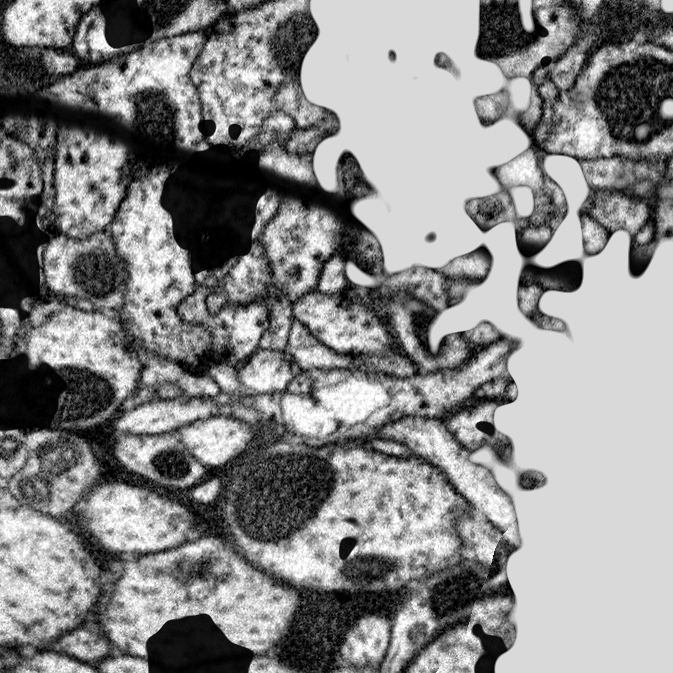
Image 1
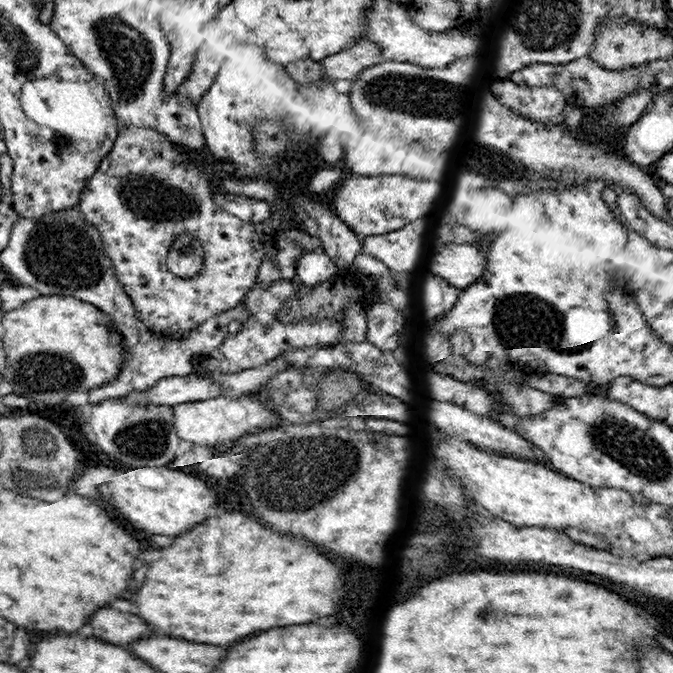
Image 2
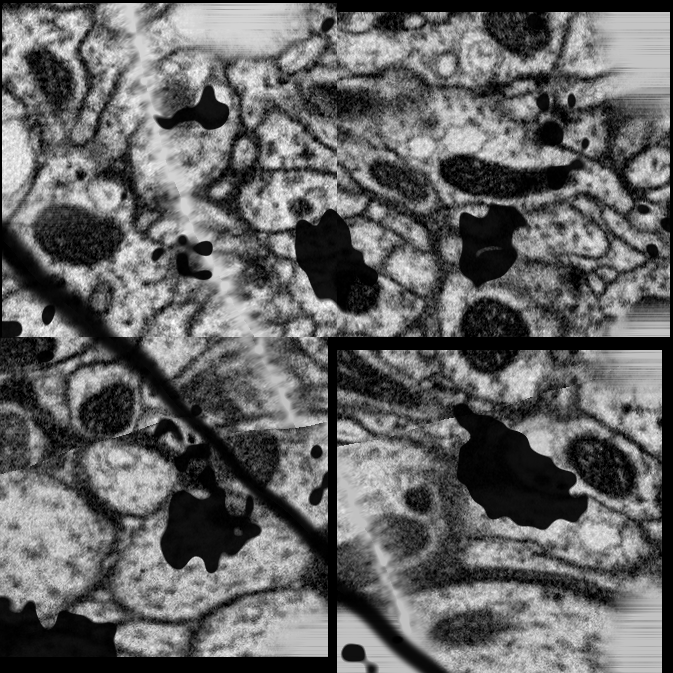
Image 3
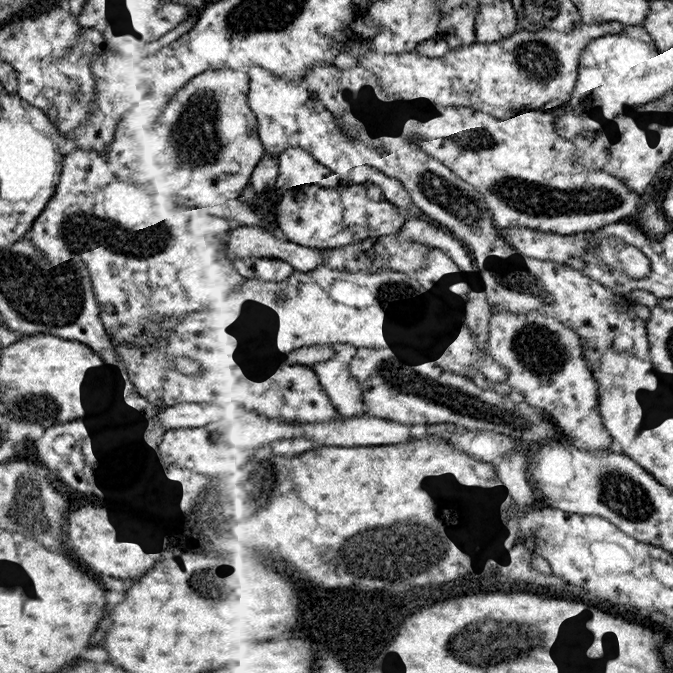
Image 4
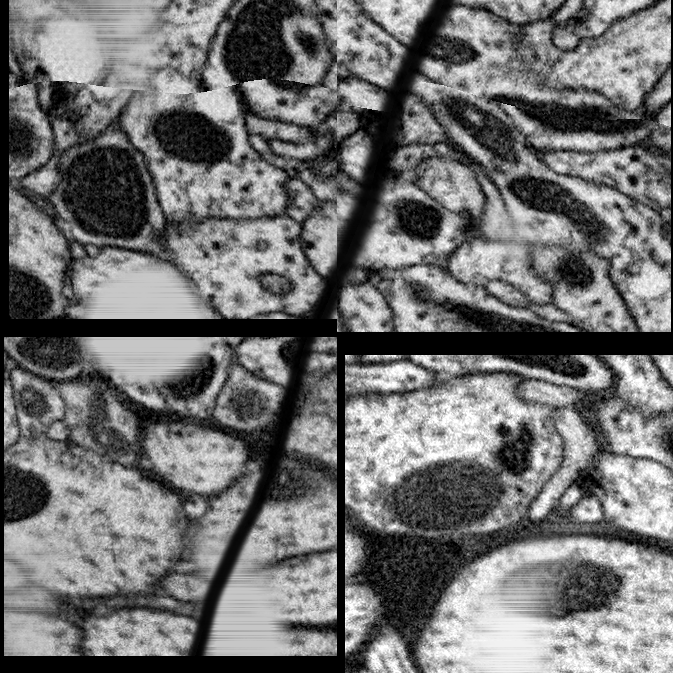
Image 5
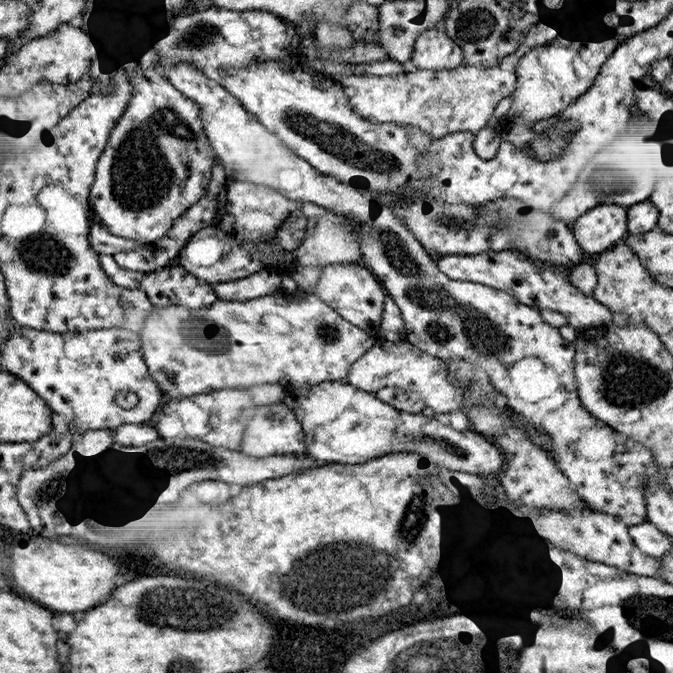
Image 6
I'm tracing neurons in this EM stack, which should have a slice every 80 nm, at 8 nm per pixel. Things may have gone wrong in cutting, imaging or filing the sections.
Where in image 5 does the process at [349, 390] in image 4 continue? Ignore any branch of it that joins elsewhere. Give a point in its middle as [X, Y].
[364, 310]

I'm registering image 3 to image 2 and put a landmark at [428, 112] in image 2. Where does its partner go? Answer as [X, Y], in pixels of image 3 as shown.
[351, 120]

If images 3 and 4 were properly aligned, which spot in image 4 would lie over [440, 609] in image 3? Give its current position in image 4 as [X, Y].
[456, 623]

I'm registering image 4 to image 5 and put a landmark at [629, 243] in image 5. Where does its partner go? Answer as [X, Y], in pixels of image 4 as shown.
[589, 322]

